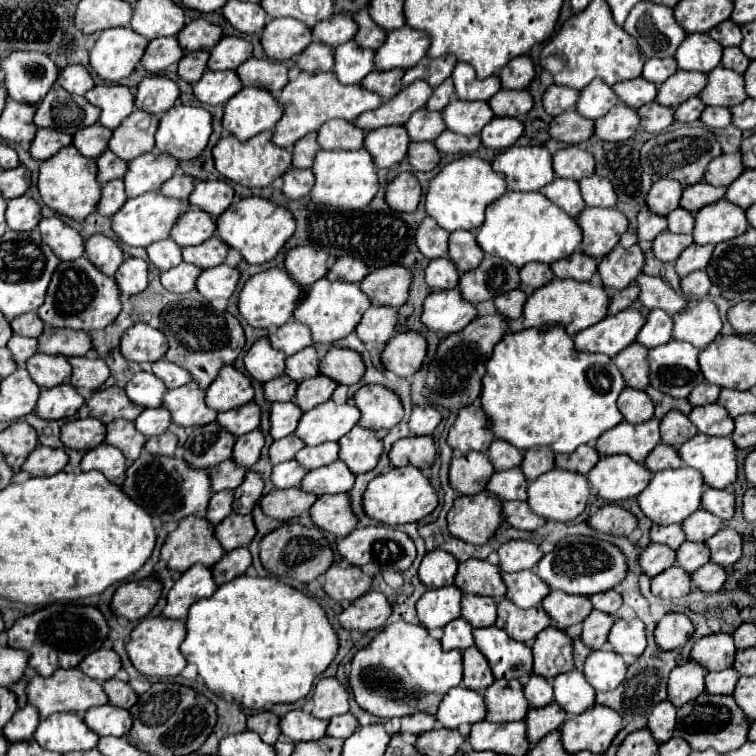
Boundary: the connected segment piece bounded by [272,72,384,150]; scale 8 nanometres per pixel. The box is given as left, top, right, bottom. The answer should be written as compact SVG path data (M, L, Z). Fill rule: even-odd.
M300 72L296 80L290 80L288 86L280 90L278 100L282 102L282 106L286 106L286 114L282 116L282 122L278 122L278 126L274 128L272 142L276 146L284 146L286 150L290 150L308 132L320 130L320 126L332 118L356 120L362 112L374 110L384 102L378 94L362 88L360 84L354 86L340 84L334 72L318 72L318 74Z

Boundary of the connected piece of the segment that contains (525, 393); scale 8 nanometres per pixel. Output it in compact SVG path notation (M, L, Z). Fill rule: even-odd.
M550 326L550 328L528 328L528 330L522 330L522 332L514 332L514 334L506 334L494 348L494 354L490 358L490 362L486 364L486 376L482 380L482 408L486 410L486 414L490 416L492 420L492 430L496 434L496 438L502 438L514 446L518 444L526 444L526 448L520 448L520 450L528 450L528 448L534 448L534 446L552 446L554 452L574 452L580 444L594 444L600 434L604 434L606 430L614 428L616 424L622 422L622 414L616 406L616 400L620 396L620 392L626 388L626 382L620 374L620 370L616 368L616 364L612 362L610 356L606 354L588 354L588 352L578 352L574 348L574 342L572 338L566 334L566 328L564 326Z

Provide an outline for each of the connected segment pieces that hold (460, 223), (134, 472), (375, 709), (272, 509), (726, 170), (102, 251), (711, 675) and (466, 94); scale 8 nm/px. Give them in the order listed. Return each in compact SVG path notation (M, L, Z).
M462 156L446 164L430 182L430 188L426 194L426 212L438 222L438 226L442 226L448 232L454 232L454 230L474 232L482 226L486 208L494 200L498 200L506 190L508 190L506 178L496 170L492 170L490 162L478 156Z
M142 452L142 456L130 466L122 488L130 498L134 498L134 502L138 502L138 506L142 506L150 516L158 516L162 522L182 520L192 514L206 514L208 502L214 494L208 470L190 468L184 458L150 452Z
M394 622L384 626L370 646L356 652L350 666L350 688L360 708L380 718L402 718L416 712L436 714L444 694L462 682L462 650L444 652L424 626Z
M286 488L286 490L272 490L270 494L262 496L260 506L262 510L282 522L298 518L302 512L310 510L318 496L302 490L302 488Z
M740 152L720 154L710 162L704 180L712 186L730 186L742 172L744 172L744 164Z
M94 234L86 240L86 256L90 258L90 262L94 262L94 266L98 266L98 270L110 276L114 276L118 266L124 262L120 244L104 234Z
M734 668L720 670L720 672L708 672L706 674L706 692L710 692L710 694L732 694L738 678L740 678L740 672Z
M466 62L456 64L452 72L452 80L460 100L490 100L502 88L498 76L478 80L474 68Z

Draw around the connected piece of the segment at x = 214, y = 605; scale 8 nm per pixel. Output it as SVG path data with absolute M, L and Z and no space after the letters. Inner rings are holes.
M238 576L222 584L210 598L196 602L188 612L188 634L180 650L190 664L196 664L206 686L220 696L232 696L244 708L268 708L280 702L296 702L304 698L316 676L322 674L338 652L338 634L328 622L326 610L298 588L276 578Z

